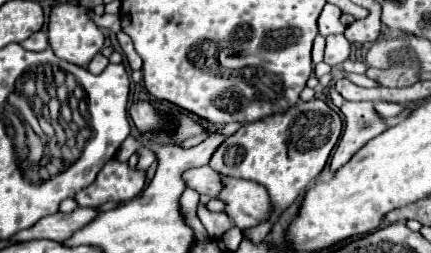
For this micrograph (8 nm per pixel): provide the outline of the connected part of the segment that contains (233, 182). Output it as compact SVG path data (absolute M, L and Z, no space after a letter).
M220 175L220 181L222 191L216 195L216 199L224 201L224 211L234 221L234 225L246 229L268 217L270 199L262 185L250 185L244 179L226 175Z

